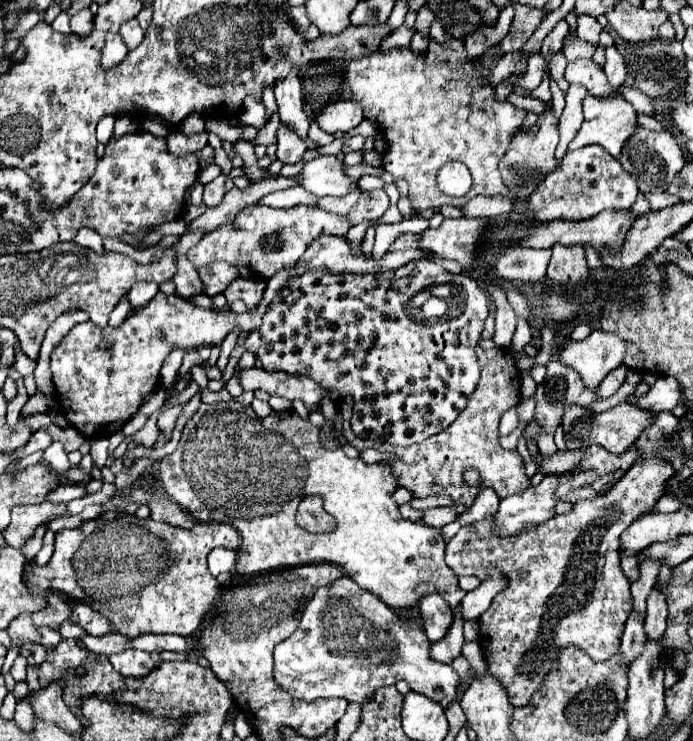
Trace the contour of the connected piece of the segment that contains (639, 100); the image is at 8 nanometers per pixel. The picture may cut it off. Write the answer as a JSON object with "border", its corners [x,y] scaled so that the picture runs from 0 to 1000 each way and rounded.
{"border":[[[899,117],[899,120],[893,120],[893,126],[896,126],[899,134],[905,134],[922,152],[931,152],[931,155],[939,155],[939,158],[948,155],[948,150],[945,150],[942,139],[937,136],[937,131],[931,131],[922,120],[916,120],[916,117]]]}

